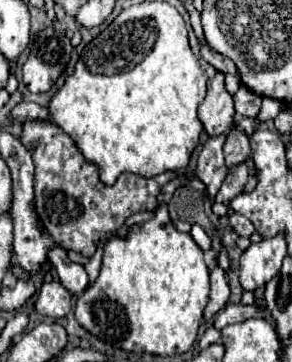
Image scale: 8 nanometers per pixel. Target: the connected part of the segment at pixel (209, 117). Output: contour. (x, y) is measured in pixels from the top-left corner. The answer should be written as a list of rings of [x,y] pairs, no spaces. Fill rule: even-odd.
[[[216,71],[214,79],[208,85],[208,95],[198,107],[198,117],[208,135],[228,133],[234,125],[236,111],[232,95],[224,89],[224,73]]]

